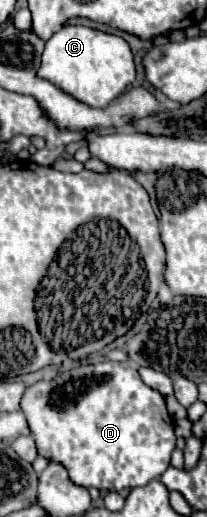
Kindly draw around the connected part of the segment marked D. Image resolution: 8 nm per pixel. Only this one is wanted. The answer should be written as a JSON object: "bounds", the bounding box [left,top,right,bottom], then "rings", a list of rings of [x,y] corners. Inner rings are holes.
{"bounds":[20,361,176,491],"rings":[[[102,361],[76,367],[48,381],[36,381],[26,387],[20,409],[28,421],[30,435],[36,441],[38,455],[52,463],[64,465],[70,481],[80,487],[96,487],[102,491],[132,489],[158,479],[166,467],[170,467],[170,455],[176,447],[174,419],[168,419],[164,395],[144,385],[138,369],[130,363]]]}

